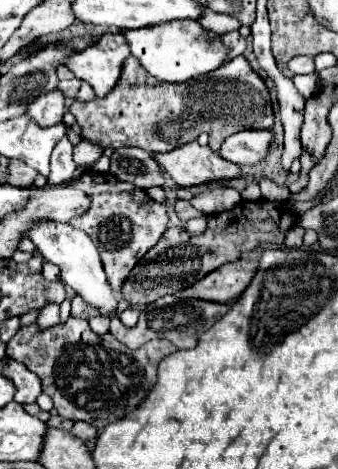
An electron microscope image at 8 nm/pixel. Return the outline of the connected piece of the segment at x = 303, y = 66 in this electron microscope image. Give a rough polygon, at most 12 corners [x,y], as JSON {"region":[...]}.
{"region":[[297,56],[289,62],[293,74],[315,72],[311,56]]}

